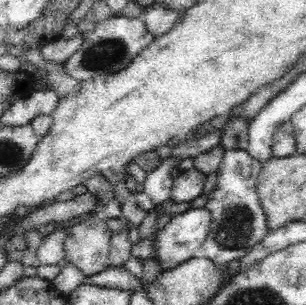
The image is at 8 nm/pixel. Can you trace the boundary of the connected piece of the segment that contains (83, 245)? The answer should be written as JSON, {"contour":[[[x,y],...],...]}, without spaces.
{"contour":[[[86,216],[82,222],[67,228],[64,240],[65,261],[68,261],[84,276],[94,276],[111,266],[109,242],[113,232],[104,220]]]}

